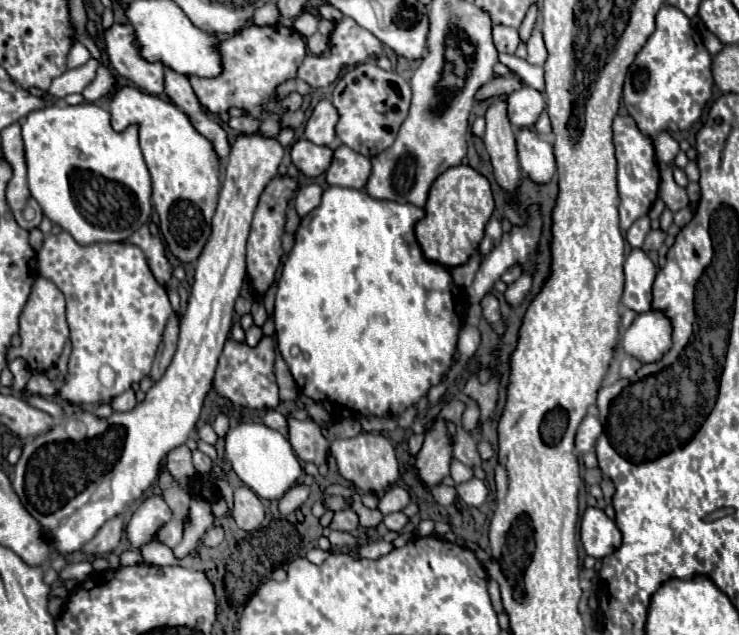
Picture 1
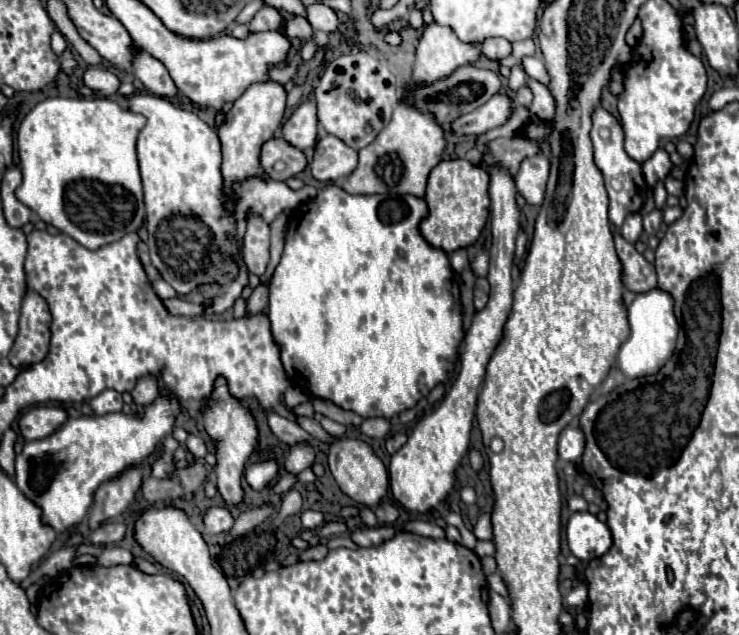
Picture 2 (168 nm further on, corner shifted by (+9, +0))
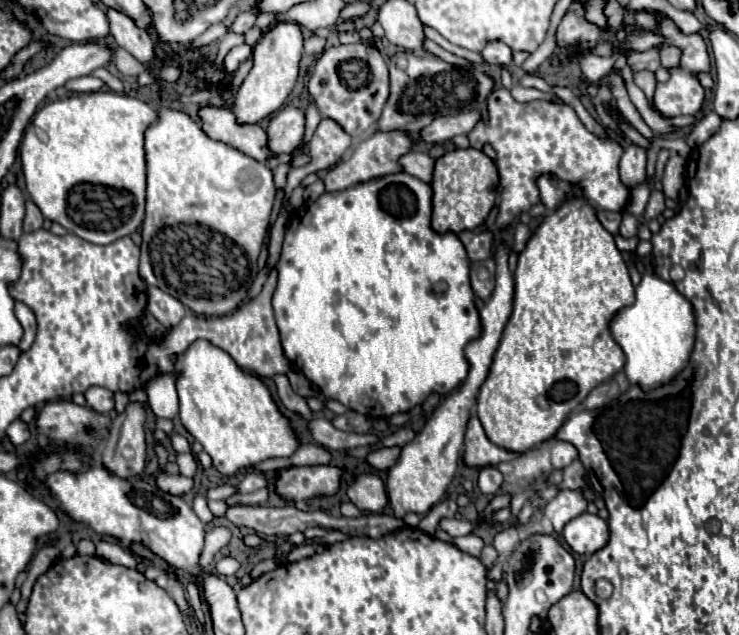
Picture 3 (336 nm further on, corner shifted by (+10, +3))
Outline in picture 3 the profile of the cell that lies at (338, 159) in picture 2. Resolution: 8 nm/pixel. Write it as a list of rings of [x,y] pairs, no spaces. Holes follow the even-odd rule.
[[[321,119],[311,143],[309,171],[321,171],[335,165],[351,147],[351,137],[333,119]]]

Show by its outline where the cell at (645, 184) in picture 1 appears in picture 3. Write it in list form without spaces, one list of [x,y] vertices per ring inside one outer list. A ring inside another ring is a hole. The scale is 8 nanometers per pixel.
[[[493,89],[487,97],[487,123],[481,119],[473,131],[471,131],[471,147],[481,150],[484,145],[491,145],[497,153],[497,167],[501,177],[501,195],[499,195],[499,213],[495,219],[495,225],[489,229],[493,237],[507,229],[515,217],[521,213],[527,213],[535,203],[539,203],[539,189],[537,179],[541,175],[555,175],[573,187],[579,189],[579,193],[591,203],[605,211],[623,211],[629,199],[629,189],[619,179],[619,159],[621,159],[621,145],[615,139],[599,139],[593,133],[585,129],[585,125],[579,121],[577,113],[569,105],[557,105],[551,101],[531,101],[531,103],[517,103],[507,89]]]

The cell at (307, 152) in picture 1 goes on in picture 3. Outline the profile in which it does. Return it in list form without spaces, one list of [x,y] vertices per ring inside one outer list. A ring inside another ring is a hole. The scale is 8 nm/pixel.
[[[205,105],[197,111],[197,115],[201,119],[201,129],[211,139],[223,141],[257,161],[267,161],[267,157],[271,155],[267,149],[265,129],[261,129],[259,125],[237,123],[237,117],[231,109]]]

